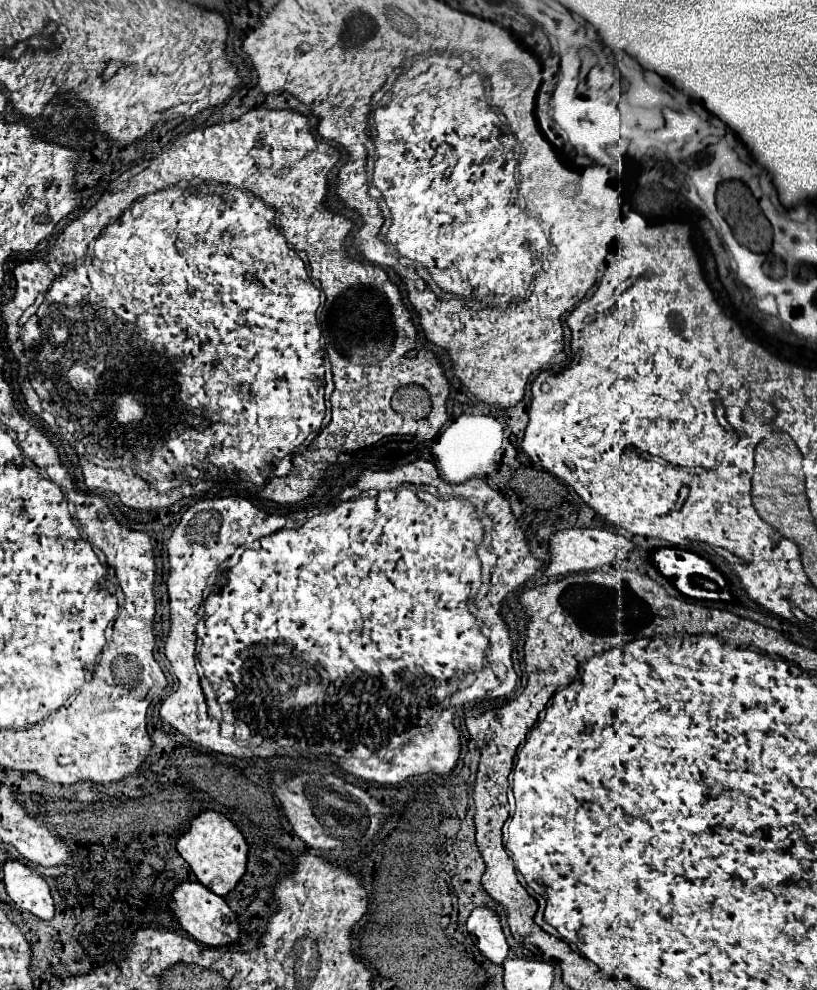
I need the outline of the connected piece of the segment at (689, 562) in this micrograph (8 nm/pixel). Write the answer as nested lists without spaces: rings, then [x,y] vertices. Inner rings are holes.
[[[660,547],[648,557],[648,561],[658,569],[662,577],[666,577],[682,595],[692,599],[712,599],[712,601],[732,601],[732,593],[724,575],[712,567],[700,555],[678,549],[678,547]],[[692,575],[702,575],[716,583],[716,589],[700,589],[692,583]]]

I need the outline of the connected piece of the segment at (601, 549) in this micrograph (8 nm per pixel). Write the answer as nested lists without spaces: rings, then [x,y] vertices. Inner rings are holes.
[[[564,529],[556,531],[548,539],[548,549],[550,549],[550,559],[546,565],[544,575],[548,577],[558,577],[558,575],[568,575],[568,573],[580,573],[580,571],[590,571],[602,565],[608,565],[616,559],[620,553],[632,551],[632,543],[612,531],[606,529]]]

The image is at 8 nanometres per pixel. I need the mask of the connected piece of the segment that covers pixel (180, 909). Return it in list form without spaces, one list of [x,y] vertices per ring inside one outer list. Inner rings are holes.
[[[198,881],[178,883],[174,887],[174,891],[170,893],[168,909],[174,917],[174,921],[186,933],[206,947],[222,947],[222,945],[232,945],[238,941],[238,923],[234,919],[232,909],[226,905],[226,901],[222,897],[218,897],[216,893],[212,893]]]

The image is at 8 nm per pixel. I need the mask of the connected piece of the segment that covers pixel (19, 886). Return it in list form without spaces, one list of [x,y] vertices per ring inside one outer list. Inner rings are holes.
[[[8,859],[4,863],[4,883],[10,899],[24,911],[40,919],[54,917],[54,903],[48,883],[20,861]]]

